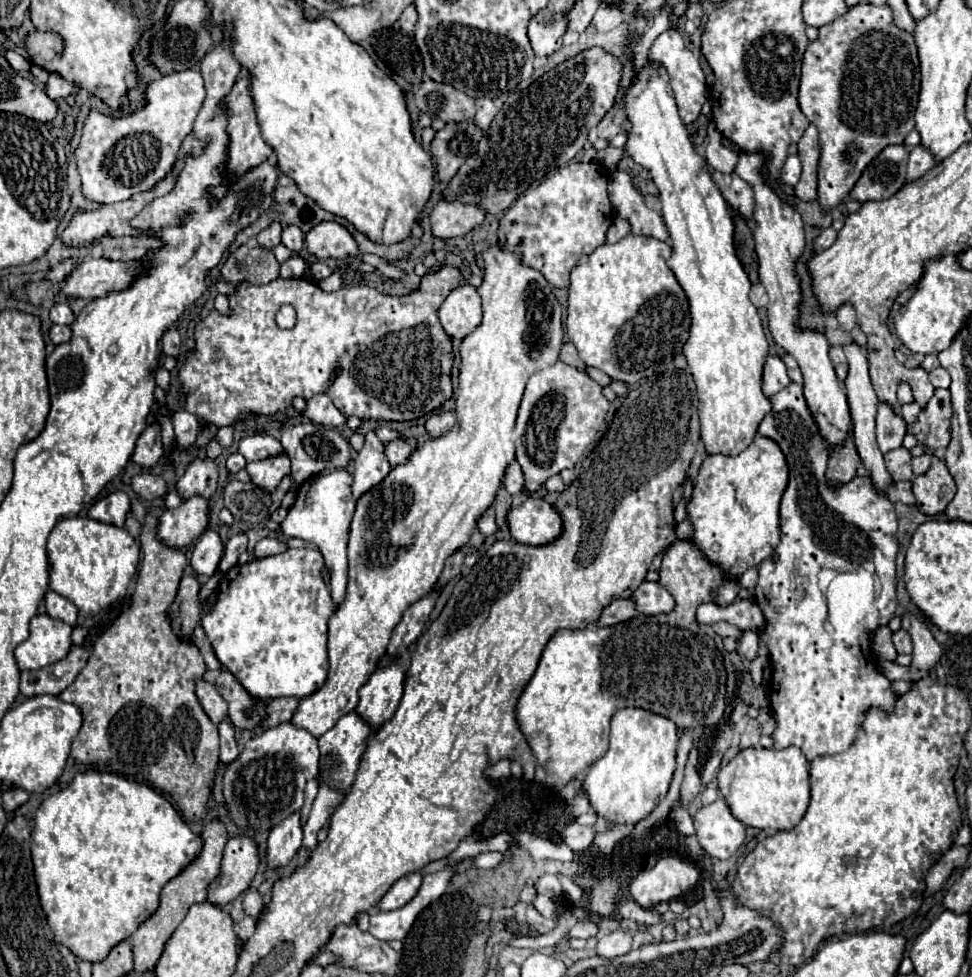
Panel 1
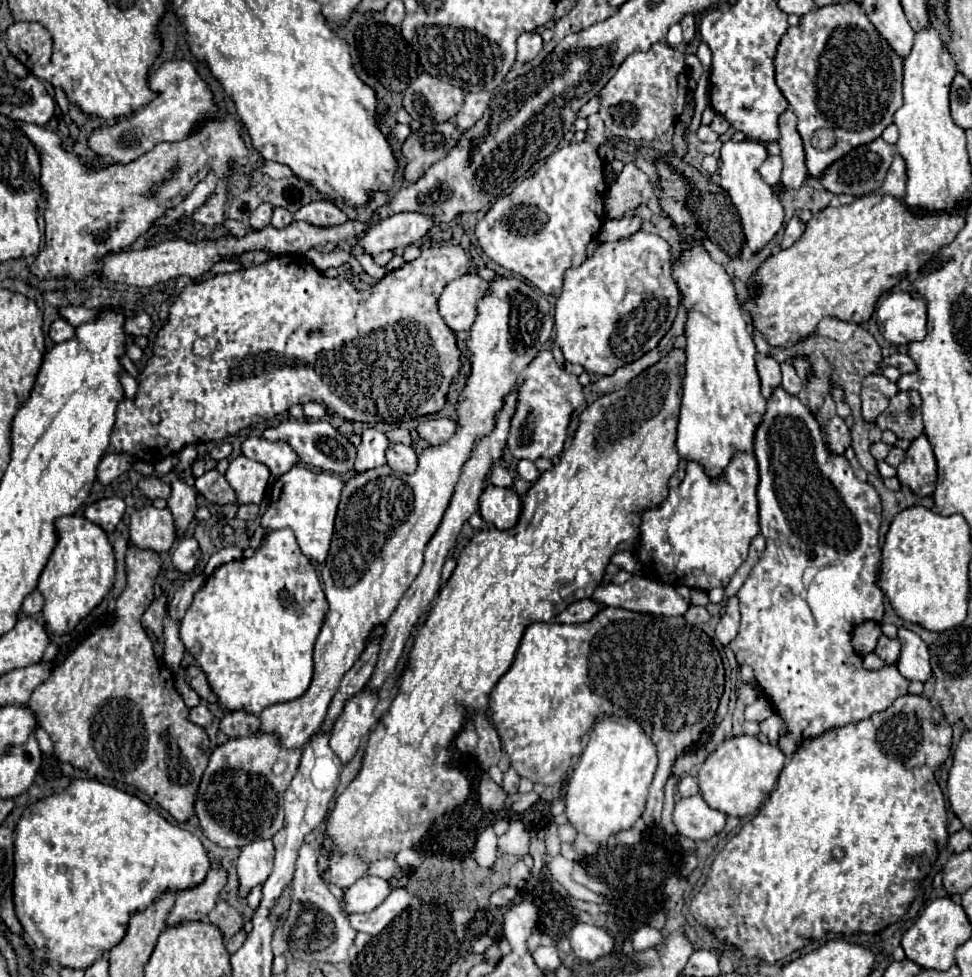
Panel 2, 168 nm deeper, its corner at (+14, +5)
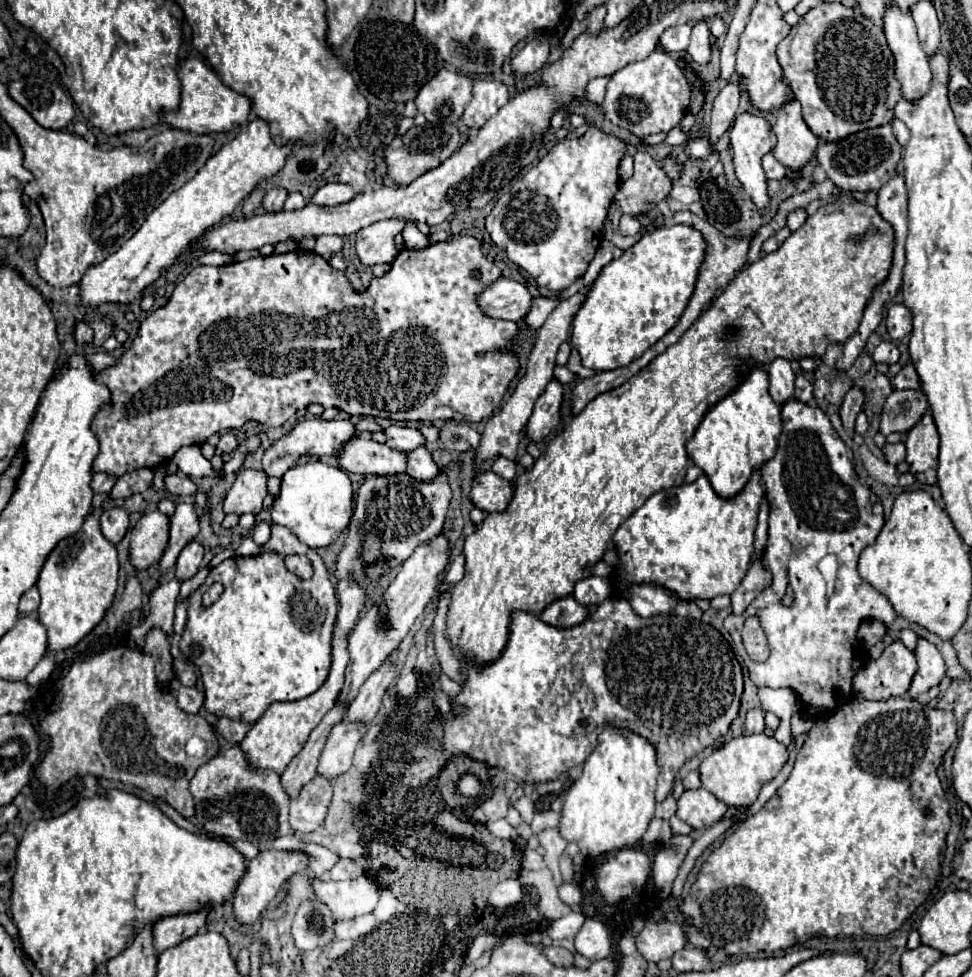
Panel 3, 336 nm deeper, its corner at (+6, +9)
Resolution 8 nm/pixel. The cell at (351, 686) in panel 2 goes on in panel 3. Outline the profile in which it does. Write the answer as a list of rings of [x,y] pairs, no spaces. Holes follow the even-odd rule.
[[[336,706],[332,708],[324,720],[312,730],[306,746],[302,748],[302,752],[290,762],[290,766],[286,768],[286,772],[280,776],[282,780],[282,786],[284,786],[284,792],[290,796],[290,798],[296,798],[296,794],[300,794],[300,786],[308,784],[314,776],[316,776],[316,766],[318,766],[318,756],[324,748],[324,742],[326,742],[326,736],[330,732],[330,728],[338,722],[342,722],[342,716],[344,716],[344,708],[342,706]]]

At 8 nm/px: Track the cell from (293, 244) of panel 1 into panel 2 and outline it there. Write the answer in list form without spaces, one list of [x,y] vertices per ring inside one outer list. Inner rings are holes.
[[[274,208],[274,216],[272,216],[272,228],[276,228],[276,230],[282,230],[284,226],[288,226],[292,222],[292,214],[288,212],[288,210],[284,210],[284,208]]]

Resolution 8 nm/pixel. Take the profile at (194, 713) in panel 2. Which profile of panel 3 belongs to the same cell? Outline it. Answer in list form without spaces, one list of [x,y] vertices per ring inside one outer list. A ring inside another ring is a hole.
[[[172,680],[172,682],[170,682],[170,690],[172,690],[178,706],[180,706],[184,712],[198,714],[198,710],[200,710],[202,704],[204,704],[204,694],[202,694],[202,690],[198,690],[196,686],[186,688],[186,686],[182,686],[178,680]]]

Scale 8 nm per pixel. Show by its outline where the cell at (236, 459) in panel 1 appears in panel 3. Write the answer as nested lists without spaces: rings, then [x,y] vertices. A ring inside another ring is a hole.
[[[226,432],[226,434],[222,434],[220,436],[220,442],[218,442],[218,446],[216,446],[220,452],[228,452],[228,454],[232,454],[236,448],[238,448],[238,442],[236,442],[236,438],[234,438],[234,434],[230,434],[230,432]]]

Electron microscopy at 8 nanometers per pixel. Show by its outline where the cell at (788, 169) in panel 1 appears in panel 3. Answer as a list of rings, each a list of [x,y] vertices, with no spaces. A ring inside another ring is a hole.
[[[768,152],[768,154],[764,154],[764,158],[762,158],[762,168],[764,168],[764,172],[766,172],[766,178],[770,178],[770,180],[780,180],[782,176],[786,176],[786,168]]]

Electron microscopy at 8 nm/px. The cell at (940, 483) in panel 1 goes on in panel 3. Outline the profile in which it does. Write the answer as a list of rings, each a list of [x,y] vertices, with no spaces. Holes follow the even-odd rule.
[[[926,412],[906,438],[906,462],[910,466],[910,474],[922,484],[936,484],[938,442],[940,438],[934,418],[930,412]]]

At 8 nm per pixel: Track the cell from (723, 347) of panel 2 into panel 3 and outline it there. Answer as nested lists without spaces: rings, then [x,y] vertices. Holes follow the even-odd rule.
[[[750,368],[746,380],[736,386],[728,396],[710,408],[692,440],[686,444],[692,462],[704,470],[714,492],[720,498],[734,498],[754,470],[760,470],[772,454],[776,454],[776,442],[780,438],[780,406],[768,394],[768,374],[764,368]]]

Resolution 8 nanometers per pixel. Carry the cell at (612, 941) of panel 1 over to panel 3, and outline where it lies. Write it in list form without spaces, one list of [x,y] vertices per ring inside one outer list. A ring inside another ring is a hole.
[[[588,918],[574,938],[574,948],[588,960],[602,960],[610,954],[612,940],[606,926],[600,920]]]

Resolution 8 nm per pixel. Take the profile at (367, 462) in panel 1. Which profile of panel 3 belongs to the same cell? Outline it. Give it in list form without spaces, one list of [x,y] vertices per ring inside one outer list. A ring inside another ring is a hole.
[[[390,426],[386,428],[386,444],[396,450],[416,450],[416,446],[424,446],[424,436],[418,428],[408,426]]]

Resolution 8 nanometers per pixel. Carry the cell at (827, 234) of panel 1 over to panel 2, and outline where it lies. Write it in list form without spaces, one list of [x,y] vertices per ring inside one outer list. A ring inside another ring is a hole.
[[[794,216],[794,218],[788,222],[788,226],[786,226],[784,240],[782,240],[782,248],[788,248],[788,246],[792,246],[794,242],[798,242],[798,240],[802,238],[804,230],[806,230],[806,222],[802,222],[798,216]]]

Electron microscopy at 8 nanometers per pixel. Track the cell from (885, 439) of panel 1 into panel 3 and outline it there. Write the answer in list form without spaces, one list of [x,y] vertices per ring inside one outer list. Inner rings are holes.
[[[912,362],[904,364],[902,370],[894,376],[892,388],[920,388],[920,378],[916,374],[916,368]]]

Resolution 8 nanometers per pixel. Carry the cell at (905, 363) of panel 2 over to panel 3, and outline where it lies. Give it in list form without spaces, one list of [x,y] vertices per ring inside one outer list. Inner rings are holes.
[[[880,342],[872,354],[874,362],[884,362],[884,364],[894,364],[900,358],[900,352],[896,348],[896,344],[892,342]]]

